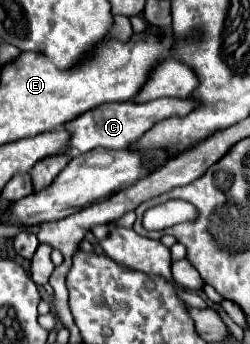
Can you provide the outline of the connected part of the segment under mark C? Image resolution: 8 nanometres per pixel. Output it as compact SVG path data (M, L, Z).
M158 98L158 100L150 100L150 102L118 102L114 104L102 104L94 110L84 112L82 116L74 118L72 122L66 124L66 130L72 132L72 140L70 146L78 152L88 152L94 148L110 148L110 150L126 150L130 148L134 142L138 142L144 132L148 132L154 122L172 118L172 116L186 116L190 114L194 108L198 106L196 100L192 98Z

